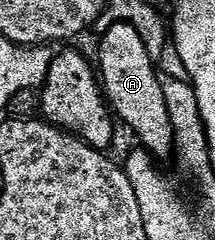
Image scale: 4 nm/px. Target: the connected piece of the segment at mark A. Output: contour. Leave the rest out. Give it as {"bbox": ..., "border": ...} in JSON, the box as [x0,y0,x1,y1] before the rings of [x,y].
{"bbox":[96,24,174,158],"border":[[[116,24],[100,36],[100,41],[102,45],[98,48],[96,64],[100,69],[100,83],[113,115],[121,123],[123,120],[138,135],[138,140],[142,143],[139,145],[151,156],[161,158],[161,156],[171,155],[174,152],[174,131],[172,130],[172,118],[168,118],[168,105],[164,103],[162,76],[156,67],[156,61],[149,57],[148,49],[144,46],[140,34],[136,32],[132,24]]]}

